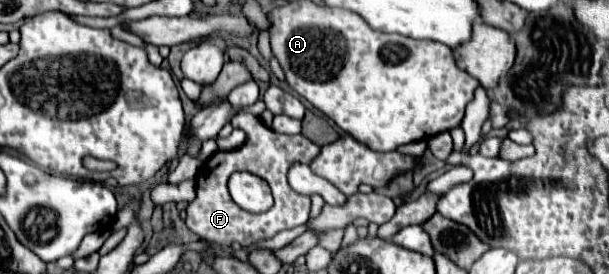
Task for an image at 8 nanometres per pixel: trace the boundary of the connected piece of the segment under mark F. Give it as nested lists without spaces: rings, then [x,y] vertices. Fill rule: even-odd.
[[[239,112],[231,118],[231,126],[239,128],[245,132],[245,144],[239,146],[237,150],[231,152],[219,152],[213,154],[209,160],[205,160],[197,172],[197,198],[189,202],[187,206],[187,228],[195,232],[201,240],[215,242],[221,246],[231,246],[233,242],[241,246],[253,246],[261,240],[273,238],[277,232],[295,228],[299,224],[305,224],[309,220],[309,210],[311,210],[311,196],[297,194],[287,180],[287,172],[293,164],[311,164],[321,148],[305,138],[303,134],[297,136],[287,136],[287,134],[277,134],[271,130],[263,120],[251,112]],[[237,170],[247,170],[265,182],[269,182],[269,188],[273,192],[275,204],[263,212],[263,214],[249,214],[241,210],[229,196],[227,190],[227,180],[233,172]]]

